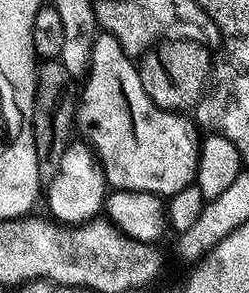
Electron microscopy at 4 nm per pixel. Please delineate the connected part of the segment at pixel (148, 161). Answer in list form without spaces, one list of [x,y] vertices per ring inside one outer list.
[[[101,32],[95,38],[89,71],[84,80],[85,89],[80,89],[79,103],[76,105],[76,127],[86,136],[82,137],[89,147],[97,153],[101,169],[105,172],[106,185],[110,189],[153,192],[157,196],[168,198],[196,181],[199,135],[197,136],[198,129],[194,121],[180,112],[166,112],[155,106],[151,98],[147,98],[147,90],[143,90],[143,82],[139,82],[136,63],[109,32]]]

